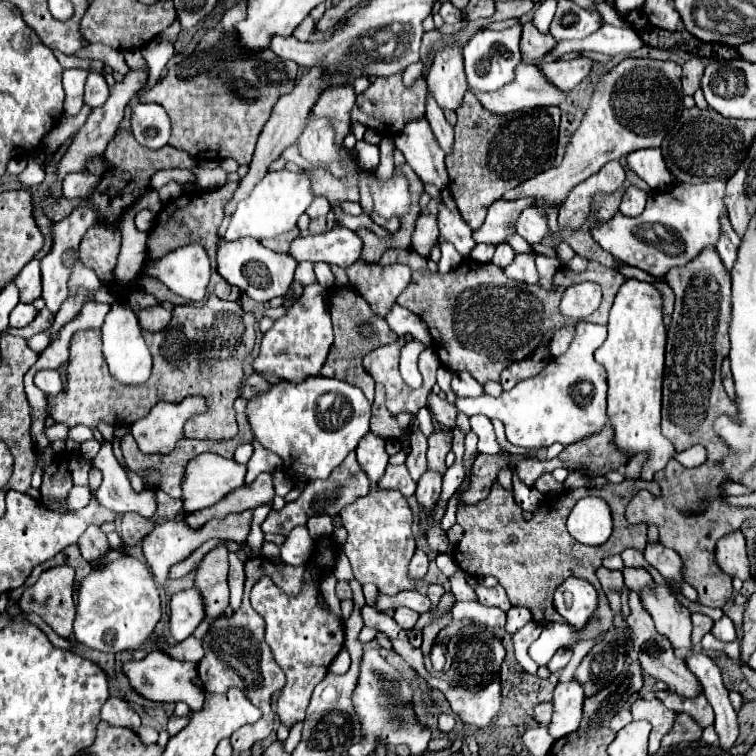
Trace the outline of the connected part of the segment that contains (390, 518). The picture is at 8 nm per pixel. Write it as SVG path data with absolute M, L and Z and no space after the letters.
M372 488L370 494L348 504L340 512L342 524L348 530L348 542L342 546L352 564L352 572L360 584L376 584L382 594L414 590L414 580L408 578L408 564L416 550L412 536L412 510L398 490Z

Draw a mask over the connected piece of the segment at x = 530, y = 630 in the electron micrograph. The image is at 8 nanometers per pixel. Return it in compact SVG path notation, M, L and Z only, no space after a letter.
M530 622L514 634L514 654L522 668L538 668L538 664L528 656L528 646L538 638L540 632L542 632L542 626L538 626L536 622Z

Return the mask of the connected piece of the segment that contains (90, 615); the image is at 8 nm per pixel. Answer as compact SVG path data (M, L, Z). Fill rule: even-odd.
M132 556L118 558L92 570L78 592L78 616L74 622L74 638L94 650L116 654L136 650L154 632L162 616L160 592L148 566Z

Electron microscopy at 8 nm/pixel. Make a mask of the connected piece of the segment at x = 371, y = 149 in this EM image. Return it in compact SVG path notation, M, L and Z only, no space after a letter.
M362 140L362 142L356 142L354 154L356 154L358 164L360 164L364 170L376 170L376 166L378 166L378 162L380 162L380 150L378 150L378 146L368 144L368 142Z

